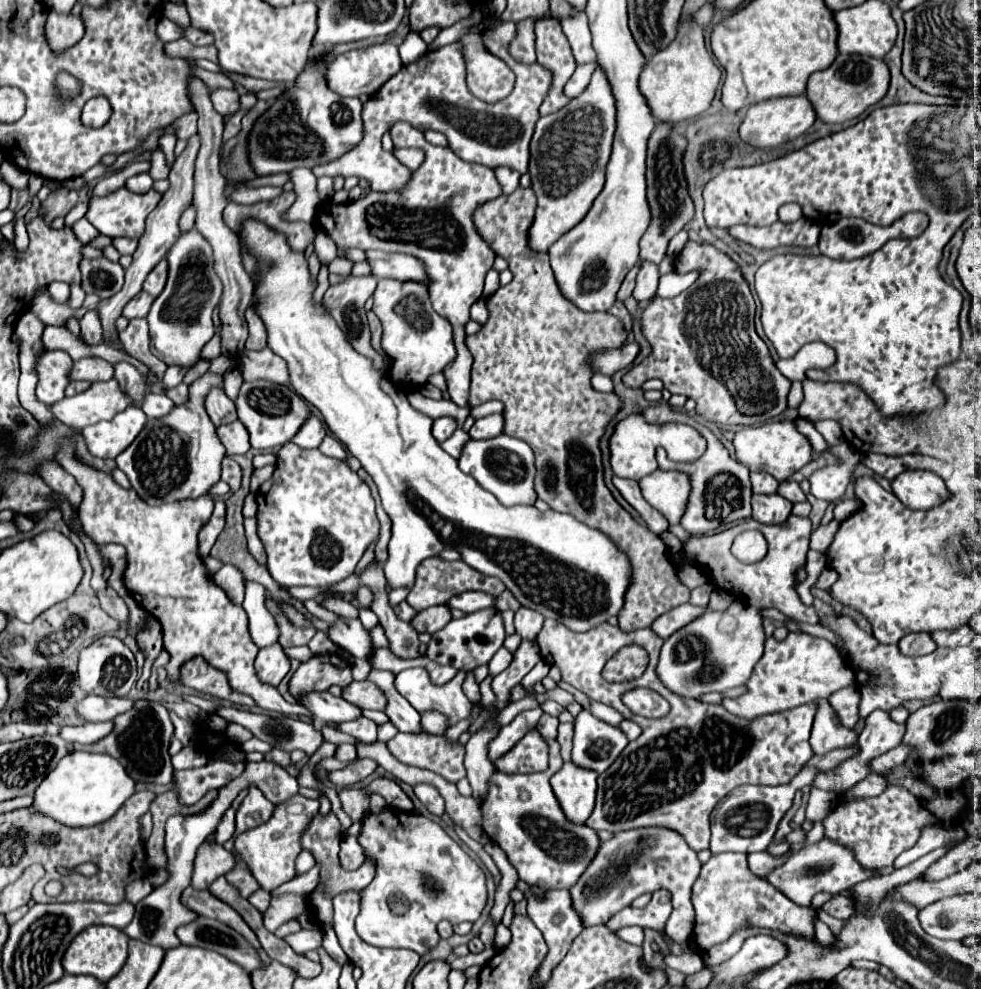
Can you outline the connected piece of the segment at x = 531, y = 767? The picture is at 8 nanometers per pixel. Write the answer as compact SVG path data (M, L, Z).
M533 728L507 754L499 756L493 766L503 774L533 774L547 768L549 746Z

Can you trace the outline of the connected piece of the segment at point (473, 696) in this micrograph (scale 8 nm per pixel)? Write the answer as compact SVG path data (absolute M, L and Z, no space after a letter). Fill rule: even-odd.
M467 672L465 680L463 680L463 692L471 702L479 702L479 684L473 680L473 672Z

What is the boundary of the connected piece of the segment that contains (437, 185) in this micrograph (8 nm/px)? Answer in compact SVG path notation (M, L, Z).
M397 122L391 128L391 138L397 148L421 148L425 150L425 162L411 174L409 182L405 188L397 192L367 192L359 200L345 202L345 204L325 204L321 206L319 214L319 230L323 230L335 244L337 244L337 256L345 258L345 252L351 248L361 248L361 250L383 250L383 252L405 252L421 258L427 264L429 272L429 294L431 294L431 304L433 310L437 310L439 316L447 318L453 326L453 340L457 346L457 358L445 366L443 376L447 380L447 392L451 400L457 406L465 406L465 398L469 396L469 368L473 362L473 356L469 348L465 346L465 324L469 322L469 308L471 304L481 296L483 292L483 280L485 274L491 270L495 254L487 244L477 236L475 226L471 222L473 210L487 202L493 200L501 194L501 186L497 184L497 178L493 176L491 168L485 168L483 164L473 164L461 160L451 148L441 148L433 146L425 140L423 132L413 128L411 124Z

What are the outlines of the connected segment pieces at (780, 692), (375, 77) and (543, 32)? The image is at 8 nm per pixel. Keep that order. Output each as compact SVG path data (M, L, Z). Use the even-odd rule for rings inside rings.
M789 632L785 640L775 640L773 636L767 638L765 654L757 662L747 682L747 692L737 698L723 698L721 706L725 706L725 710L729 710L735 716L757 718L807 704L807 700L831 696L833 692L851 684L853 670L849 664L845 664L845 660L839 656L831 642L809 634Z
M383 42L383 44L373 44L367 48L359 48L359 50L349 50L345 54L339 54L337 58L333 58L327 64L327 84L329 88L333 88L333 92L341 94L341 96L373 96L373 92L377 92L377 88L381 88L381 84L385 84L391 76L395 76L395 72L403 66L401 58L399 58L399 50L393 42Z
M537 20L534 33L537 36L537 60L545 70L551 72L549 96L545 96L539 108L541 116L545 116L569 102L569 98L563 96L563 86L575 72L577 64L557 20Z

